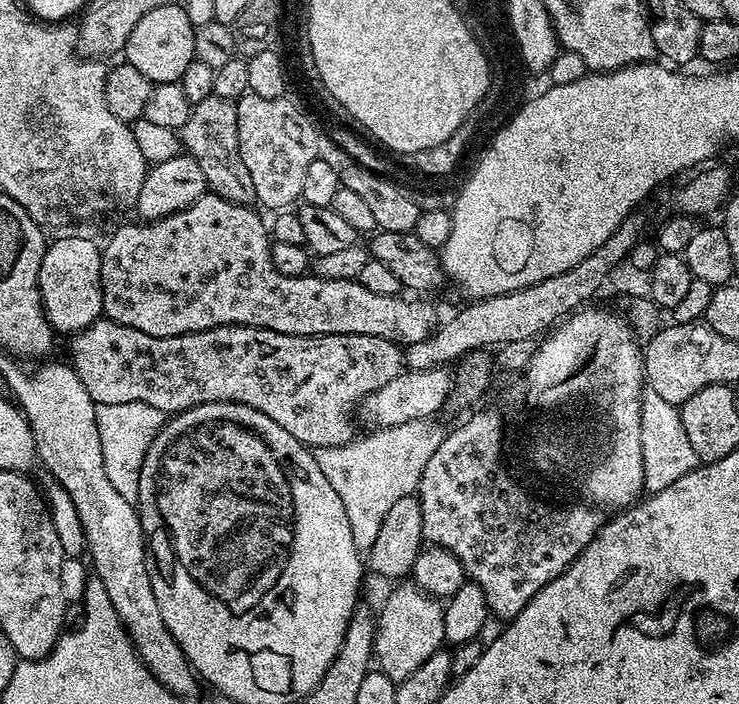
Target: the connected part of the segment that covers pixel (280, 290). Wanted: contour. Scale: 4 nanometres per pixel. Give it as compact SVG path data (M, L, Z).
M205 194L196 199L193 204L186 206L186 210L170 214L161 220L150 220L147 222L135 222L136 224L124 224L108 241L103 241L100 249L100 293L104 303L103 315L107 319L118 322L127 328L142 330L142 334L151 336L181 336L191 332L201 332L217 328L223 324L245 324L255 328L274 330L278 334L294 334L295 336L329 336L330 334L366 334L377 336L387 340L395 340L401 345L407 346L414 342L422 342L438 327L436 312L427 304L424 298L409 298L407 295L387 296L386 294L374 294L366 290L366 286L360 284L359 279L343 280L342 278L322 278L315 274L303 276L287 276L278 274L278 270L272 261L272 250L270 247L270 228L258 213L256 208L247 204L235 204L226 198Z

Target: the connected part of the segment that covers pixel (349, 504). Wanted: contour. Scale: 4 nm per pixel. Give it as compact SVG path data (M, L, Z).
M432 418L402 422L398 426L369 431L369 436L354 438L349 444L315 449L314 455L322 474L326 474L326 482L334 486L338 498L342 498L342 506L346 506L350 535L360 553L367 554L374 546L378 530L394 502L419 489L422 470L426 470L426 462L430 462L446 435L445 429L440 429L436 422Z

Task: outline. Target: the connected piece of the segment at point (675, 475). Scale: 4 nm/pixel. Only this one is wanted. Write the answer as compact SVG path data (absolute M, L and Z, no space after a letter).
M645 387L640 396L640 417L642 418L642 474L644 475L644 492L651 494L674 486L682 474L690 474L700 464L694 446L682 426L682 418L677 405L666 402L666 398L654 394L654 390Z

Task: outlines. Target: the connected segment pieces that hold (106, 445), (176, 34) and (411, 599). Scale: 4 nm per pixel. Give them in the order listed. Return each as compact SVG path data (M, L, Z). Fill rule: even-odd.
M108 403L96 408L99 438L102 443L102 458L105 463L106 478L114 490L126 501L135 503L138 494L138 478L142 462L153 442L153 438L164 425L166 414L145 403Z
M179 3L170 6L158 6L158 10L150 10L130 30L130 38L126 42L123 55L134 70L146 74L153 84L175 84L186 74L186 66L196 59L196 29L192 27L190 18L186 18L186 10Z
M400 582L395 586L397 588L385 598L380 616L378 612L374 660L379 671L399 682L410 678L410 674L414 674L414 670L418 670L418 666L430 658L430 654L441 651L446 641L441 601L435 596L429 596L412 582Z

